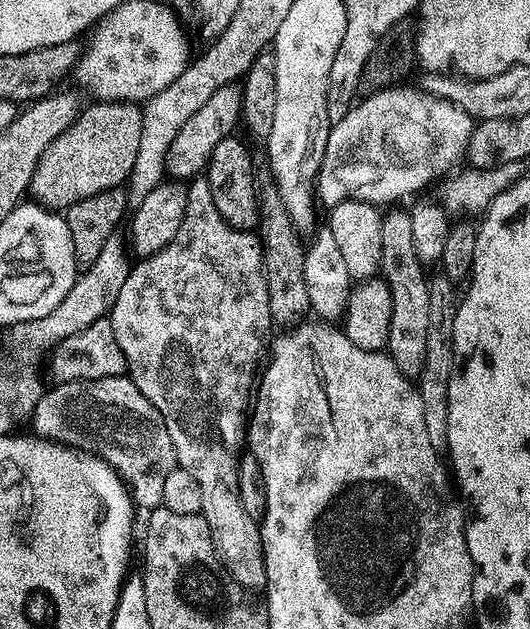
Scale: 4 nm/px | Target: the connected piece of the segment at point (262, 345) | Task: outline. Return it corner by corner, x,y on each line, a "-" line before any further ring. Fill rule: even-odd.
198,176
189,183
186,191
186,215
176,236
172,236
172,240
164,248
160,248
149,258
141,259
131,269
108,317
112,332
116,332
116,344
120,344
126,357
129,377
134,379
136,388
140,388
140,392
144,392
147,400
158,409
168,428
168,436
172,436
178,466
192,472
192,476
196,476
196,482
200,484
202,513
210,525
214,549
224,563
224,570
239,582
235,582
239,587
247,591
254,590
257,586
258,589
265,587
266,565
262,563
262,531
255,515
242,507
236,487
240,469
238,445
241,442
243,445
248,434
252,391
256,386
260,363
268,350
270,330
272,331
268,284
264,280
264,260
259,235
249,230
237,230
222,219
212,200
209,177

